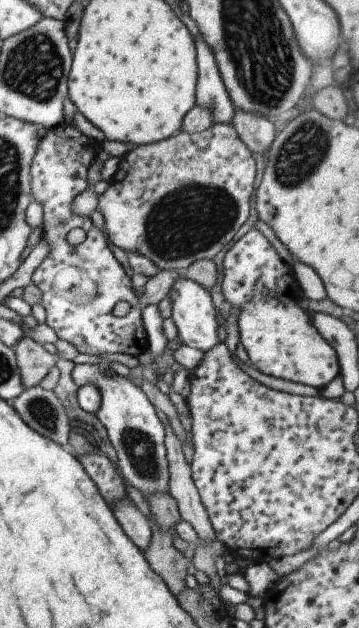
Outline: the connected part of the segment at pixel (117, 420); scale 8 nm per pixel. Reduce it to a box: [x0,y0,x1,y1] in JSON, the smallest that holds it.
[70,362,168,497]

